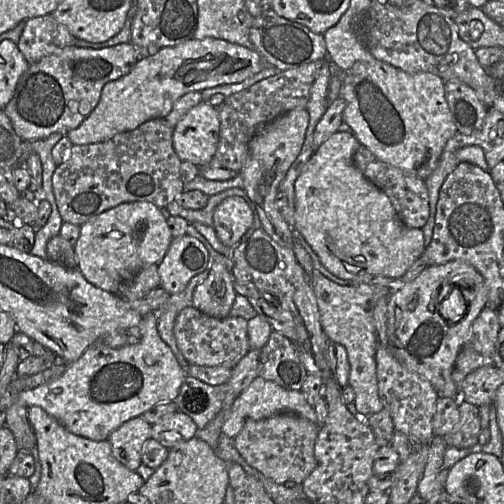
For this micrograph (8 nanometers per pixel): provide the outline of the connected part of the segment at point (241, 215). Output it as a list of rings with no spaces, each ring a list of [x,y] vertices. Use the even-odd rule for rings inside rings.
[[[230,196],[219,203],[213,213],[213,228],[218,239],[234,248],[254,224],[254,212],[240,196]]]

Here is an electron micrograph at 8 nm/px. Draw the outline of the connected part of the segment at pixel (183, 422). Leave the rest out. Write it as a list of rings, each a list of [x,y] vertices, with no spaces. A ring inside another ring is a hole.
[[[176,411],[152,425],[152,438],[170,449],[197,436],[198,427],[187,414]]]

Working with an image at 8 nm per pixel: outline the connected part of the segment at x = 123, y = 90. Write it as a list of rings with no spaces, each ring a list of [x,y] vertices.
[[[211,37],[161,48],[156,54],[137,60],[128,74],[106,83],[93,111],[65,136],[74,145],[104,142],[146,121],[167,116],[175,102],[186,93],[242,82],[259,73],[264,65],[263,58],[255,50]]]

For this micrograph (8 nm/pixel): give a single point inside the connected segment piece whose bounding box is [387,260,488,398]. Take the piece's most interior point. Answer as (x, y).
(419, 337)

